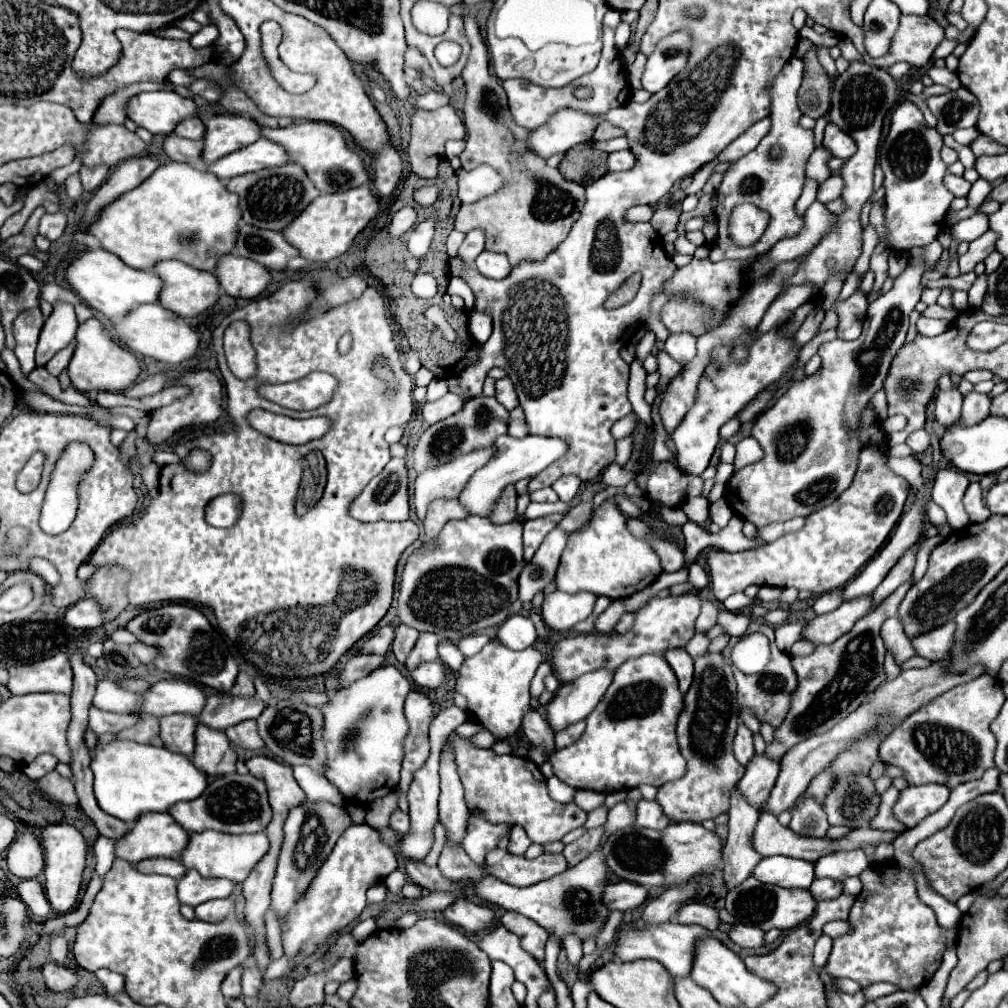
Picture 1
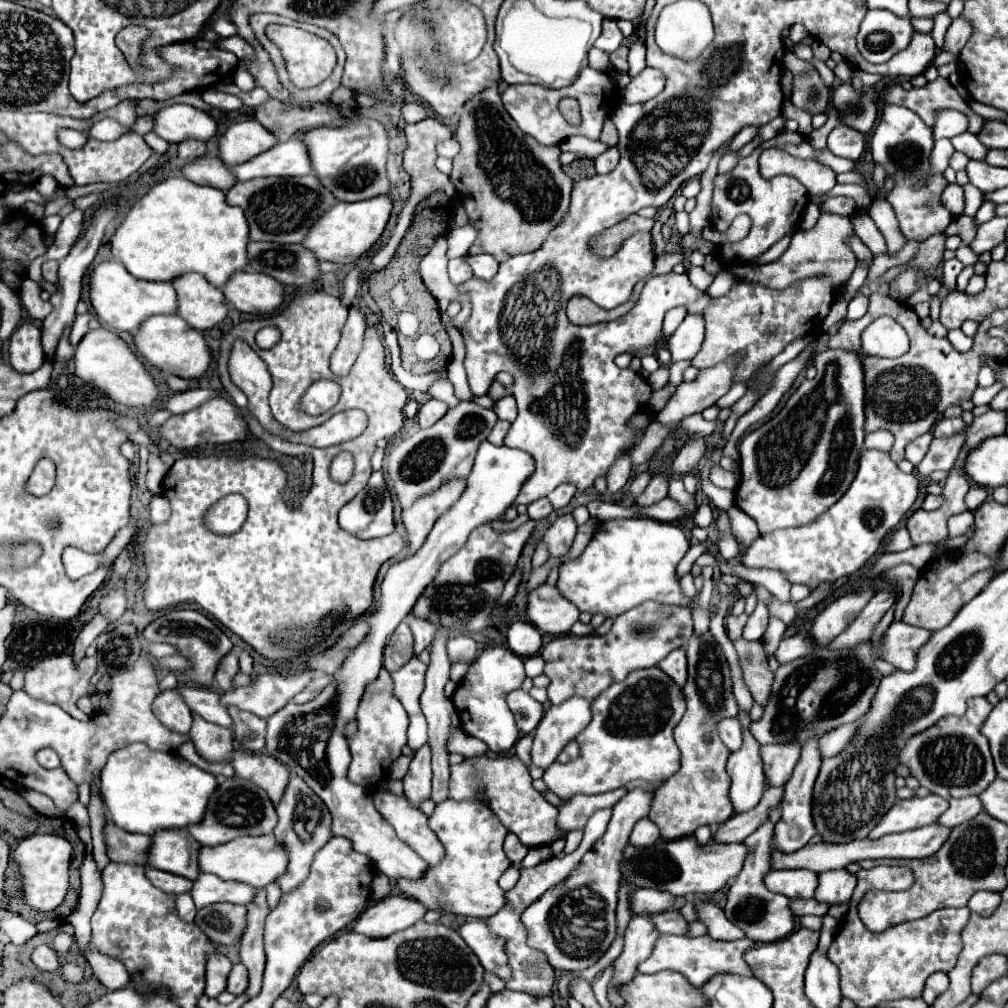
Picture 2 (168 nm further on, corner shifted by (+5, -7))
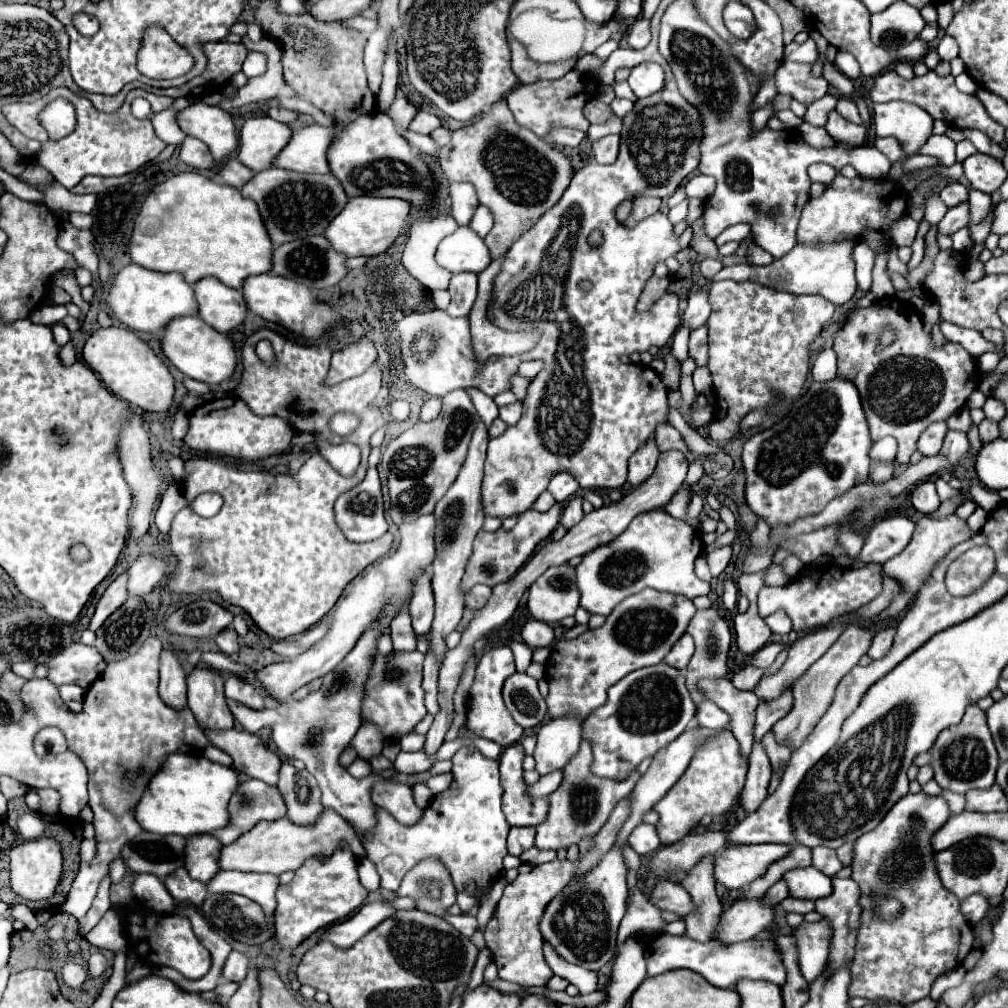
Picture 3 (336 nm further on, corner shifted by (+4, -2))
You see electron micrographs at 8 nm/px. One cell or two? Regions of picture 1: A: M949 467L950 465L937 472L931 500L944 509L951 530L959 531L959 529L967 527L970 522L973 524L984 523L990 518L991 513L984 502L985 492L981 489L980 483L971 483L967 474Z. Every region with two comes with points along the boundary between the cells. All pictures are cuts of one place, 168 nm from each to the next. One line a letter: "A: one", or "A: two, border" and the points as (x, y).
A: two, border (970, 482), (962, 497), (962, 504), (970, 521)

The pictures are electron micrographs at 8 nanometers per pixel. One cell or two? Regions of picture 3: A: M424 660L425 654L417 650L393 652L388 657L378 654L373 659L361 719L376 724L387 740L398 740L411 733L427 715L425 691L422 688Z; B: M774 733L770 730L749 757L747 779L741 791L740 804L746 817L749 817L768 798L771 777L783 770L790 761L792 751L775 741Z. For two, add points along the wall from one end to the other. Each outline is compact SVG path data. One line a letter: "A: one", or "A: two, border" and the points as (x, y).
A: one
B: two, border (760, 742), (769, 761), (769, 767), (774, 773)

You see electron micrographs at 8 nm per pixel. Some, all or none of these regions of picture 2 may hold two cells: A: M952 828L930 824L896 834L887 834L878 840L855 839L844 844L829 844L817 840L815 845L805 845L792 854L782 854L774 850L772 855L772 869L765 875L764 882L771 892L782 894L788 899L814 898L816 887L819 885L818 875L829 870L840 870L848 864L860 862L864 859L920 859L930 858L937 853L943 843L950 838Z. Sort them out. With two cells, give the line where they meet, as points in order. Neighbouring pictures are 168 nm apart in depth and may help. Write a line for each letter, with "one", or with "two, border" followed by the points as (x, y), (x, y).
A: two, border (772, 869), (805, 868), (814, 871), (817, 875)

